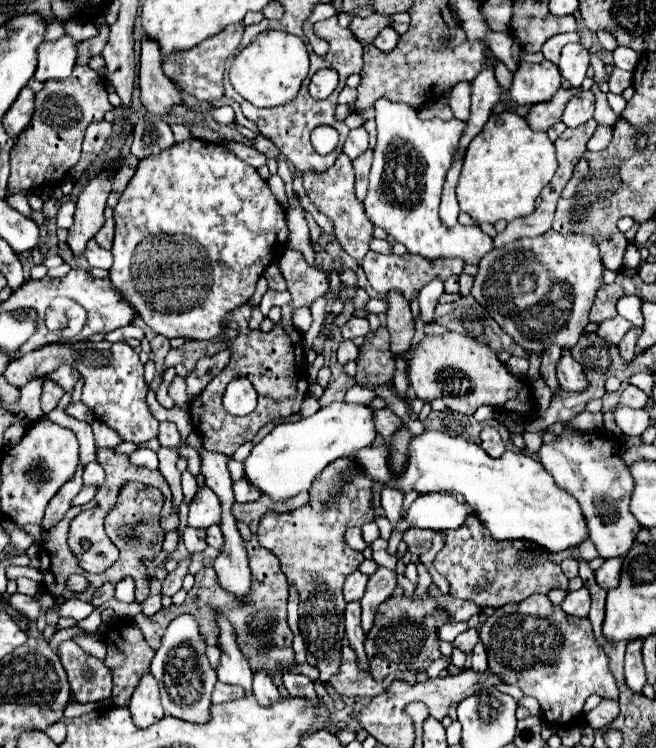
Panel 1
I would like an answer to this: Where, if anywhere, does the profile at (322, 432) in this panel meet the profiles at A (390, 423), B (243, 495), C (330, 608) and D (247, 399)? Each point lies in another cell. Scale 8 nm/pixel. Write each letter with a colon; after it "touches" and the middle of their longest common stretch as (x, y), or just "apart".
A: touches (374, 423)
B: touches (253, 484)
C: touches (326, 466)
D: apart

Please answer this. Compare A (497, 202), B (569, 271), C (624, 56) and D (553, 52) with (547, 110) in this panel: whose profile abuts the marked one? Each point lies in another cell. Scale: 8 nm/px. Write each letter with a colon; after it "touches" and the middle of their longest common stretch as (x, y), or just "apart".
A: touches (531, 127)
B: apart
C: apart
D: apart

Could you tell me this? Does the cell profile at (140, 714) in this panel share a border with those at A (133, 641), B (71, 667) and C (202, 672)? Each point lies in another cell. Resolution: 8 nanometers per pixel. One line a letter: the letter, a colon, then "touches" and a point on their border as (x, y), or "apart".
A: touches (136, 688)
B: apart
C: touches (159, 692)

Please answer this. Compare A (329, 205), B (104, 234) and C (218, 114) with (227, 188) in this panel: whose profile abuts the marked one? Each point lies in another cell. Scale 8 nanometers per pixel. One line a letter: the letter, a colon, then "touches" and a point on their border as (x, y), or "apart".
A: apart
B: touches (114, 233)
C: apart

